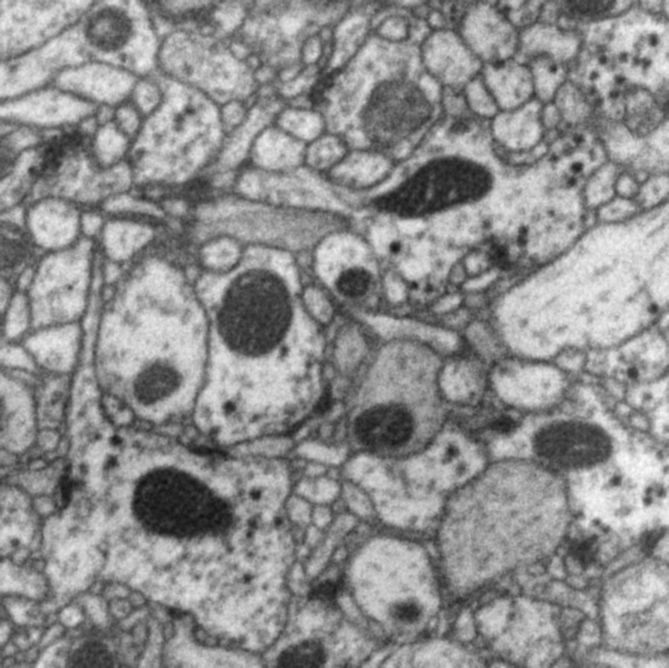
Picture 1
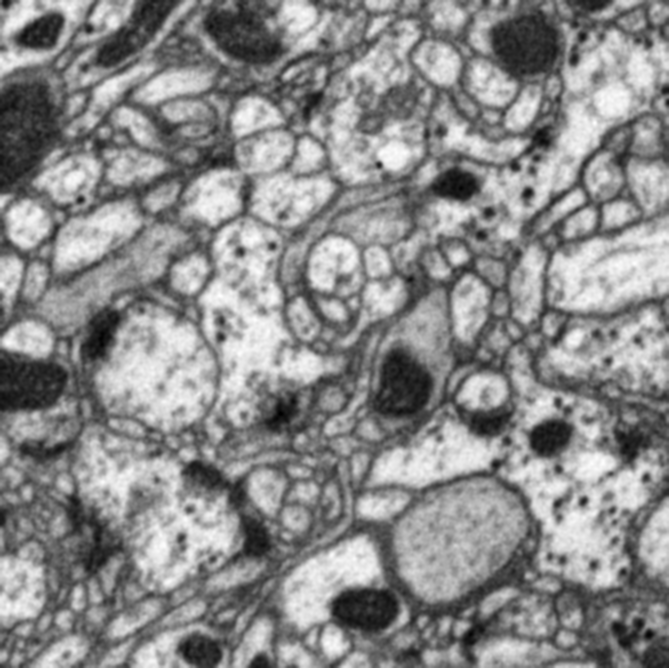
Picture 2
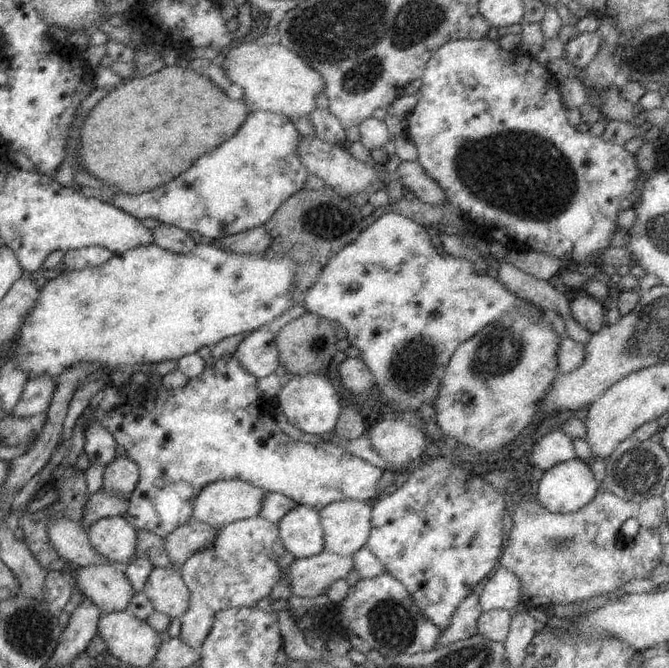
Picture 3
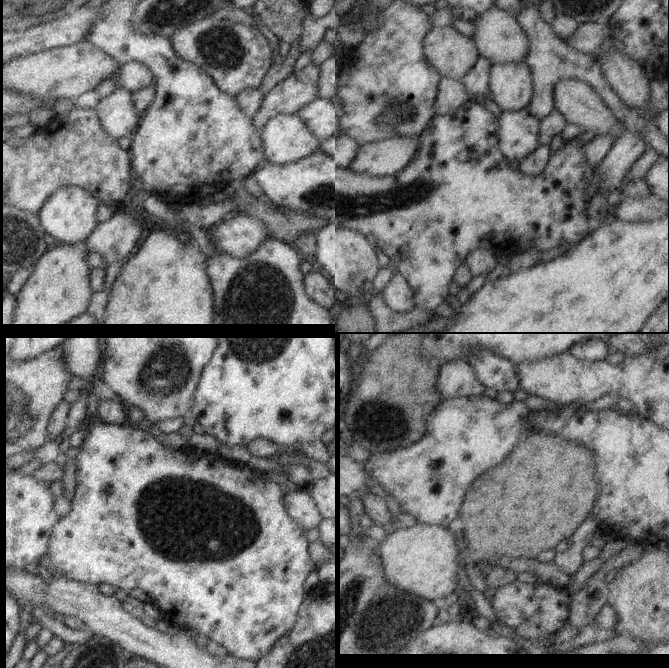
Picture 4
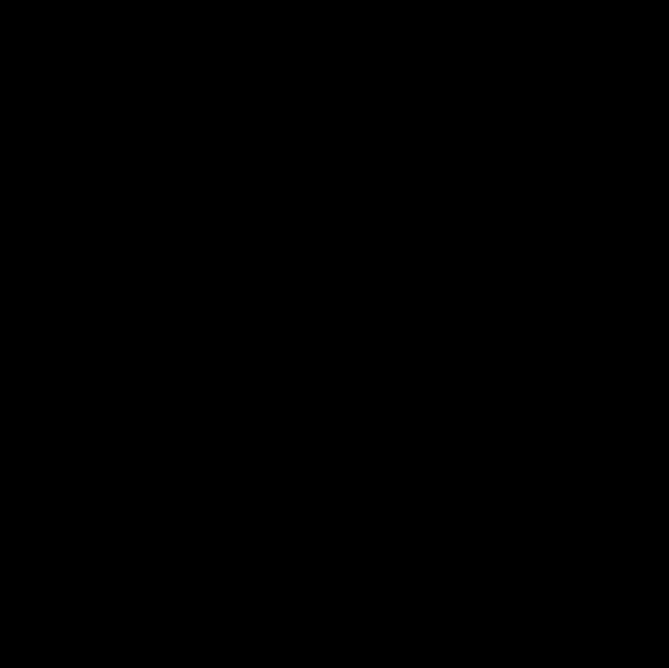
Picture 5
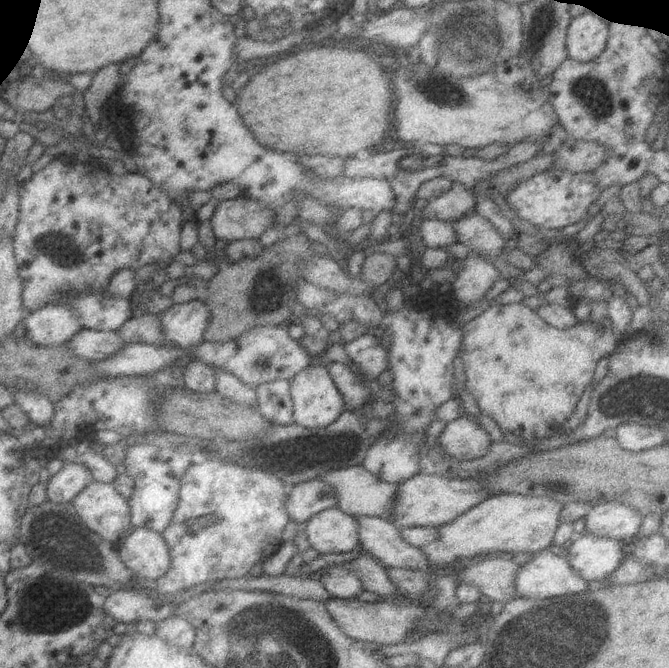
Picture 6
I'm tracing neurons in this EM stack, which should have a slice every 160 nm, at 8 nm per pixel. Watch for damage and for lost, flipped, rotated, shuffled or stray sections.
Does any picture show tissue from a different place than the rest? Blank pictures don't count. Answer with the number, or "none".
none

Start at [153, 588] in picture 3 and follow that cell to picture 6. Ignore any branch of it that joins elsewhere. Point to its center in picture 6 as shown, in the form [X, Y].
[146, 552]

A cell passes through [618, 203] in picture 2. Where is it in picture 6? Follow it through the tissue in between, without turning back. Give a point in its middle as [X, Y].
[56, 324]

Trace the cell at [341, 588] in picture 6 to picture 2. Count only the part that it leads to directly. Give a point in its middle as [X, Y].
[250, 114]

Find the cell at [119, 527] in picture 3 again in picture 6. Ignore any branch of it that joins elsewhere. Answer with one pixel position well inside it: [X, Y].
[105, 510]

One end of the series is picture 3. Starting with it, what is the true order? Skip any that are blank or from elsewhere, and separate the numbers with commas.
3, 4, 1, 2, 6

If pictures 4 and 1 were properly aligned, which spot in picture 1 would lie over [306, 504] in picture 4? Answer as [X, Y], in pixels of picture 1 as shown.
[300, 501]

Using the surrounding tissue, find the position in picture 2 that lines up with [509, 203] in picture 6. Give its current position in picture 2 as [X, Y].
[222, 521]

